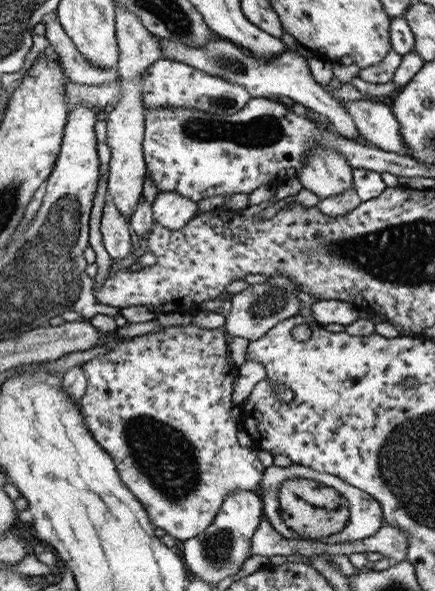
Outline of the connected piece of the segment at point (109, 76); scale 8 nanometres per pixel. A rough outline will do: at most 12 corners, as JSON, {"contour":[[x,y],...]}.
{"contour":[[55,17],[44,37],[69,82],[99,87],[118,78],[83,59]]}

